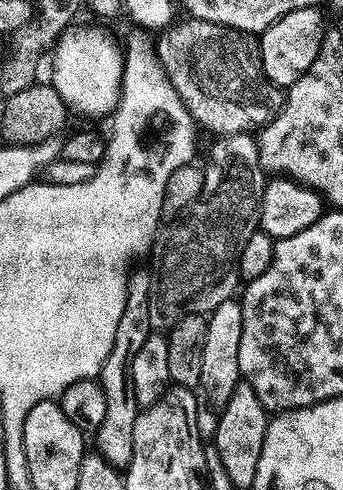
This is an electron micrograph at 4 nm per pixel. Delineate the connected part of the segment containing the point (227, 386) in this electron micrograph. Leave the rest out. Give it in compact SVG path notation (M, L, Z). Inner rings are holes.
M230 297L214 312L207 315L206 349L202 351L202 380L198 380L195 388L196 419L201 436L215 435L218 420L222 420L222 412L226 412L226 404L234 388L242 381L238 364L238 344L242 344L242 308L235 297Z

